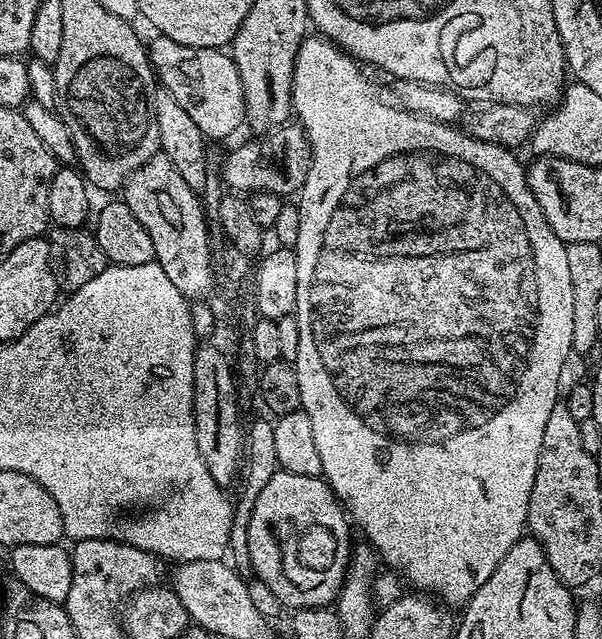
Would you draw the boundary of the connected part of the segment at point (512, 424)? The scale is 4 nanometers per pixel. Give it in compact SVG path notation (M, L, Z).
M314 33L314 34L311 34L311 35L310 35L310 36L309 36L309 37L307 37L307 38L305 38L305 39L303 39L303 41L302 41L302 44L301 44L301 45L300 45L300 49L299 49L299 50L298 50L298 56L297 56L297 57L296 57L296 65L295 65L295 66L294 66L294 88L293 88L293 89L292 89L292 111L293 111L293 114L294 114L294 115L295 115L295 116L296 116L296 119L297 119L297 115L298 115L298 119L299 119L299 120L298 120L298 119L297 119L297 122L298 122L298 123L299 123L299 124L300 124L300 126L301 126L301 128L302 128L302 130L303 130L303 131L305 131L305 133L306 133L306 139L307 139L307 141L308 141L308 142L310 142L310 168L309 168L309 169L308 169L308 173L307 173L307 174L306 174L306 180L305 180L305 181L304 181L304 185L303 185L303 186L302 186L302 189L301 189L301 192L300 192L300 194L299 194L299 195L298 195L298 196L297 196L297 199L298 199L298 198L299 198L299 199L298 199L298 200L297 200L297 199L296 199L296 206L297 206L297 209L298 209L298 212L299 212L299 213L300 213L300 237L296 237L296 245L295 245L295 246L294 246L294 248L293 248L293 251L294 251L294 252L295 252L295 253L296 253L296 269L297 269L297 270L298 270L298 288L297 288L297 289L296 289L296 305L295 305L295 306L294 306L294 314L295 314L295 315L297 315L297 317L298 317L298 324L299 324L299 325L300 325L300 349L296 349L296 357L295 357L295 358L294 358L294 361L293 361L293 364L292 364L292 366L293 366L293 368L294 368L294 372L295 372L295 373L296 373L296 381L297 381L297 382L298 382L298 384L299 384L299 385L300 385L300 401L301 401L301 402L302 402L302 406L301 406L301 408L300 408L300 410L302 410L302 411L303 411L303 412L304 412L304 413L308 413L308 417L309 417L309 418L310 418L310 420L311 420L311 421L312 421L312 433L313 433L313 435L314 435L314 437L315 437L315 440L316 440L316 450L318 450L318 451L319 451L319 452L320 452L320 465L321 465L321 466L322 466L322 475L323 475L323 476L324 476L324 478L325 478L325 480L326 480L326 482L327 482L327 483L329 483L329 485L330 485L330 489L331 489L331 492L332 492L332 495L333 495L333 498L335 498L335 497L336 497L336 498L338 498L338 499L339 499L339 501L340 501L340 502L342 502L342 503L343 503L343 505L344 505L344 506L342 506L342 507L343 507L343 508L345 508L345 510L346 510L346 511L347 511L347 512L348 512L348 515L349 515L349 518L350 518L350 519L351 519L351 520L353 520L353 519L355 519L355 521L356 521L356 522L358 522L358 527L359 527L359 529L360 529L360 530L362 530L362 531L363 531L363 533L364 533L364 534L366 534L366 539L365 539L365 542L366 542L366 543L367 543L367 544L369 544L369 546L371 546L371 547L373 547L373 548L374 548L374 550L375 550L375 552L376 552L376 554L377 554L377 556L378 556L378 558L379 558L379 560L381 560L381 562L382 562L382 563L383 563L383 564L385 564L385 566L386 566L386 567L387 567L387 568L389 568L389 570L392 570L392 571L397 571L397 572L398 572L398 574L400 574L400 575L401 575L401 576L402 576L402 578L403 578L403 580L405 580L405 582L406 582L406 583L407 583L407 584L409 584L409 586L410 586L410 587L411 587L411 585L412 585L412 586L414 586L414 587L411 587L411 588L414 588L414 589L417 589L417 590L418 590L418 591L419 591L419 592L422 592L422 593L429 593L429 594L430 594L430 595L431 595L431 596L434 596L434 597L437 597L437 598L438 598L438 599L439 599L439 600L441 600L441 602L442 602L442 603L443 603L443 604L446 604L446 605L451 605L451 604L450 604L450 603L459 603L459 605L465 605L465 604L467 604L467 603L469 603L469 602L470 602L470 598L471 598L471 597L473 597L473 595L474 595L474 594L475 594L475 593L476 593L476 589L480 589L480 585L484 585L484 581L488 581L488 577L492 577L492 573L493 573L493 572L494 572L494 570L495 570L495 569L496 569L496 565L500 565L500 561L504 561L504 553L508 553L508 549L512 549L512 545L516 545L516 541L517 541L517 540L518 540L518 539L520 539L520 538L523 538L523 535L524 535L524 532L525 532L525 531L526 531L526 530L527 530L527 525L526 525L526 518L527 518L527 517L528 517L528 497L532 497L532 481L536 481L536 465L537 465L537 464L538 464L538 458L539 458L539 457L540 457L540 441L544 441L544 424L546 424L546 423L547 423L547 421L548 421L548 417L549 417L549 415L550 415L550 414L552 414L552 409L553 409L553 408L554 408L554 407L555 407L555 406L556 406L556 404L557 404L557 403L559 403L559 402L560 402L560 391L559 391L559 395L558 395L558 382L560 382L560 381L561 381L561 379L562 379L562 370L564 370L564 369L565 369L565 367L566 367L566 358L568 358L568 357L569 357L569 356L570 356L570 357L571 357L571 355L572 355L572 350L571 350L571 347L572 347L572 345L573 345L573 341L572 341L572 289L573 289L573 287L572 287L572 280L571 280L571 276L570 276L570 273L569 273L569 271L568 271L568 253L567 253L567 252L566 252L566 248L567 248L567 244L565 244L565 243L562 243L562 242L561 242L561 241L560 241L560 237L556 237L556 233L552 233L552 229L551 229L551 228L550 228L550 226L549 226L549 225L548 225L548 221L547 221L547 220L546 220L546 218L545 218L545 217L544 217L544 213L543 213L543 212L542 212L542 210L541 210L541 209L540 209L540 205L539 205L539 204L538 204L538 202L537 202L537 201L536 201L536 197L535 197L535 196L534 196L534 194L533 194L533 193L532 193L532 189L531 189L531 188L530 188L530 186L529 186L529 185L528 185L528 181L527 181L527 180L526 180L526 167L525 167L525 166L524 166L524 163L521 163L521 161L520 161L520 160L518 160L518 159L517 159L517 157L516 157L516 156L514 156L514 155L517 155L517 154L515 154L515 152L514 152L514 151L513 151L513 150L511 150L511 148L509 148L509 147L501 147L501 146L500 146L500 145L492 145L492 144L491 144L491 143L489 143L489 142L488 142L488 141L476 141L476 140L475 140L475 139L473 139L473 138L472 138L472 137L468 137L468 136L467 136L467 135L466 135L466 134L464 134L464 132L463 132L463 131L461 131L461 129L459 129L459 128L458 128L458 127L457 127L457 126L454 126L454 125L451 125L451 124L449 124L449 123L441 123L441 122L438 122L438 121L436 121L436 120L434 120L434 119L428 119L428 118L426 118L426 117L425 117L425 116L423 116L423 115L415 115L415 114L414 114L414 113L412 113L412 112L410 112L410 111L406 111L406 110L403 110L403 109L399 109L399 108L398 108L398 107L397 107L397 106L395 106L395 104L394 104L394 103L393 103L393 102L390 102L390 101L389 101L389 103L385 103L385 101L384 101L384 100L382 100L382 99L381 99L381 97L380 97L380 96L378 96L378 91L377 91L377 89L376 89L376 88L374 88L374 87L373 87L373 85L372 85L372 84L370 84L370 83L369 83L369 81L368 81L368 80L366 80L366 79L365 79L365 77L364 77L364 76L362 76L362 71L361 71L361 70L362 70L362 71L363 71L363 68L362 68L362 67L361 67L361 66L360 66L360 64L359 64L359 62L358 62L358 60L356 60L356 59L351 59L351 58L350 58L350 56L349 56L349 55L347 55L347 54L346 54L346 52L345 52L345 51L343 51L343 50L342 50L342 48L340 48L340 47L335 47L335 46L334 46L334 44L333 44L333 42L331 42L331 40L329 40L329 39L324 39L324 38L322 38L322 36L321 36L321 35L319 35L319 34L317 34L317 33Z

